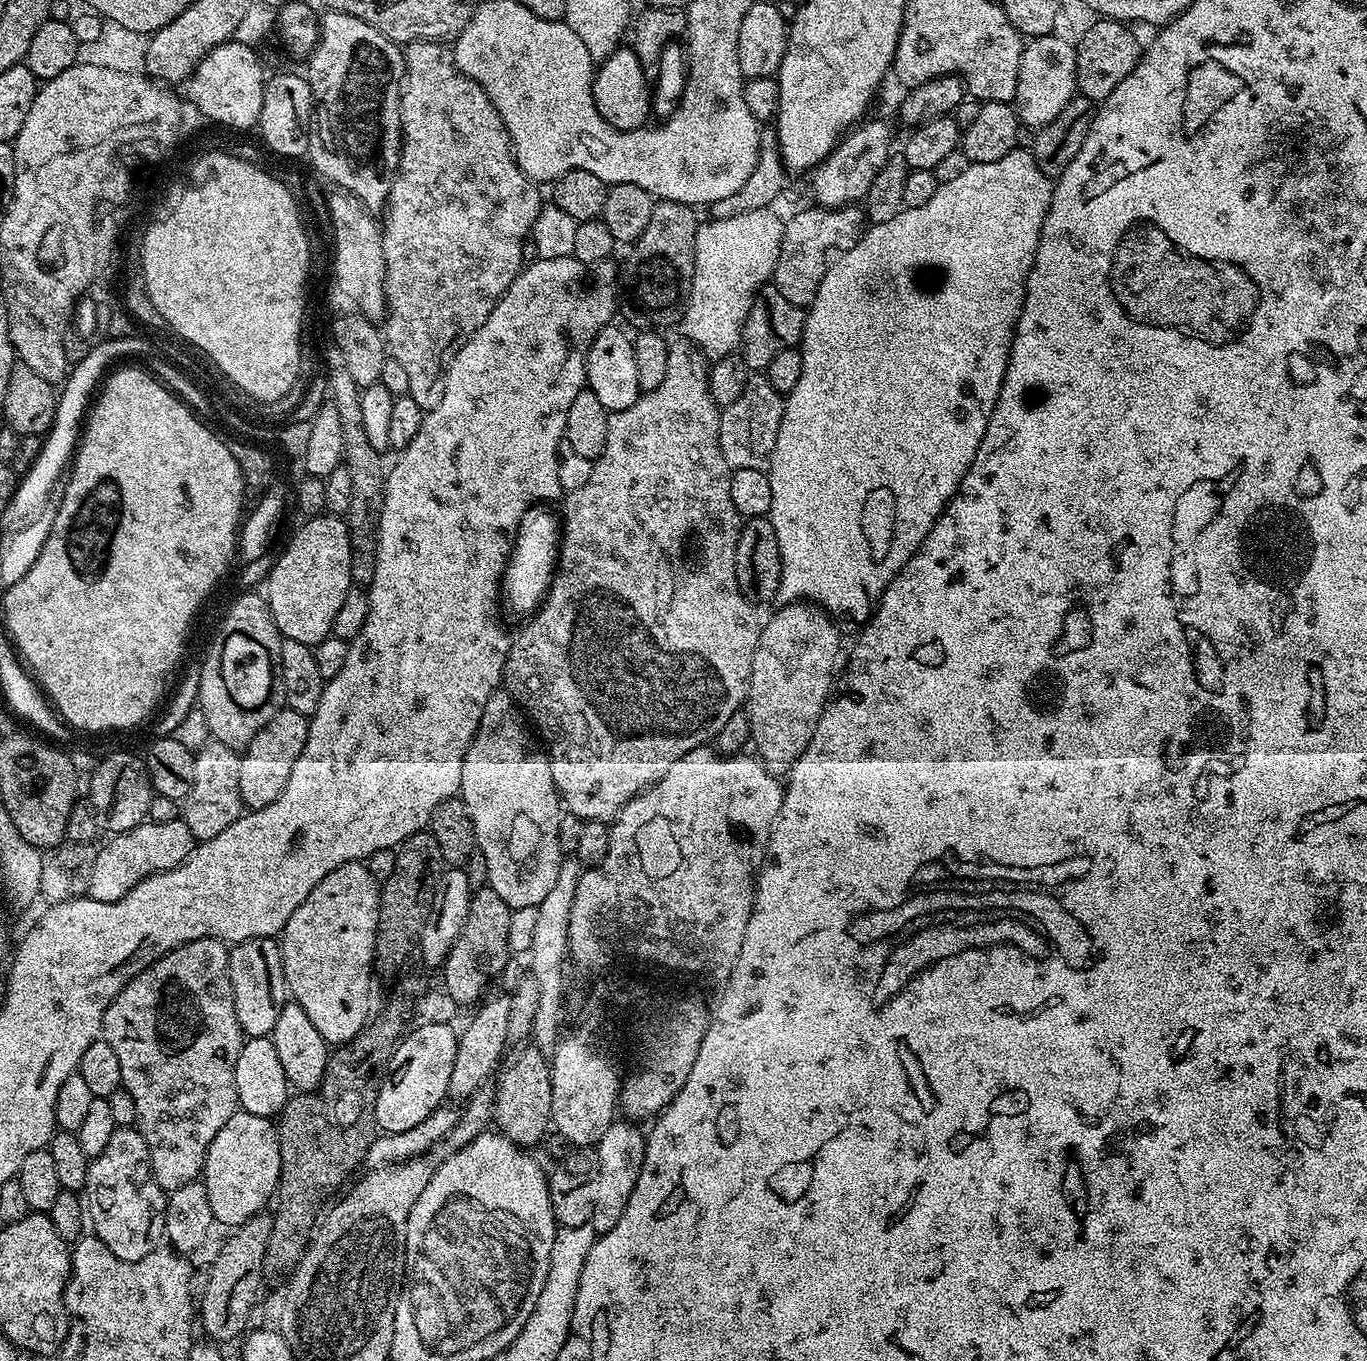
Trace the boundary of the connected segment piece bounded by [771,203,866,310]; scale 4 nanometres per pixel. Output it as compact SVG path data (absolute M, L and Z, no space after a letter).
M855 203L847 204L843 208L821 208L811 206L796 212L792 217L784 220L784 233L782 234L782 246L778 250L778 262L772 271L771 283L776 284L776 292L788 304L800 310L807 309L808 305L816 303L818 286L826 274L826 270L832 267L835 260L839 260L843 252L855 252L856 245L861 243L866 232L866 217L863 207Z

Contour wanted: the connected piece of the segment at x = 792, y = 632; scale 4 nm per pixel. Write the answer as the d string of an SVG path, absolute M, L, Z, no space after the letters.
M788 602L783 607L781 612L774 613L761 627L760 645L754 650L746 701L752 727L751 743L754 748L756 744L755 755L764 761L770 772L777 774L787 773L802 750L810 746L810 738L814 738L814 726L818 726L818 718L824 713L824 706L834 692L832 671L836 668L836 655L840 652L840 636L835 628L837 625L827 612L808 602Z

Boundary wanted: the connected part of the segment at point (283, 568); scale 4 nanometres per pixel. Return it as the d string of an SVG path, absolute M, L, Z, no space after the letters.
M321 514L303 521L304 525L292 536L292 541L276 557L276 564L266 579L266 599L270 614L278 626L281 637L285 640L302 642L309 646L321 644L332 635L334 618L342 610L346 594L354 586L352 583L352 547L347 523L339 515Z

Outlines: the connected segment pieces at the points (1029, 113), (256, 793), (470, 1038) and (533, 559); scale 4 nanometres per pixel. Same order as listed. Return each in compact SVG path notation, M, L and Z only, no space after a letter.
M1060 34L1037 36L1024 45L1022 62L1018 66L1018 90L1014 107L1016 118L1023 127L1033 130L1044 128L1077 95L1076 91L1076 49L1073 41L1063 40Z
M281 707L243 749L238 766L238 790L245 809L270 806L270 802L277 800L282 790L286 790L290 770L294 770L294 762L298 762L302 746L308 741L308 722L309 717L298 714L293 708Z
M507 995L485 999L475 1009L472 1021L465 1026L464 1032L459 1033L454 1054L454 1071L450 1074L450 1086L448 1087L448 1100L460 1100L467 1102L478 1089L485 1087L488 1075L495 1068L504 1052L504 1043L510 1040L510 1004L511 999Z
M532 505L523 514L516 527L512 553L504 567L501 580L501 601L503 609L514 614L529 615L538 609L556 573L559 564L562 524L543 505Z

